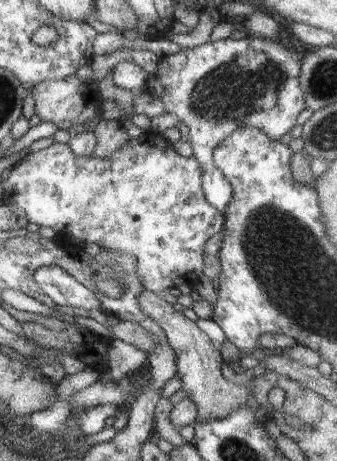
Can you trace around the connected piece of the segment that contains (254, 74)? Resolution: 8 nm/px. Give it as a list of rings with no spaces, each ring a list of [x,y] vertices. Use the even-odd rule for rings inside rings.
[[[247,36],[241,39],[232,39],[231,37],[227,37],[226,39],[216,40],[214,42],[208,41],[205,44],[200,44],[189,49],[183,49],[177,53],[164,55],[159,60],[159,68],[151,73],[147,82],[146,90],[149,91],[152,96],[154,96],[155,103],[158,106],[163,107],[166,110],[166,113],[176,114],[176,118],[188,126],[189,143],[192,144],[193,157],[201,164],[203,170],[203,175],[201,176],[201,187],[203,188],[206,200],[212,206],[214,206],[214,208],[217,208],[222,214],[223,210],[228,206],[228,203],[232,198],[233,190],[230,182],[226,180],[223,172],[216,166],[216,163],[214,162],[214,149],[218,146],[218,144],[220,144],[220,142],[222,142],[222,140],[224,140],[227,136],[230,136],[232,132],[240,127],[258,128],[258,130],[265,132],[272,140],[280,140],[284,134],[291,132],[296,125],[296,118],[298,118],[298,115],[307,108],[304,100],[304,89],[300,86],[299,79],[301,75],[301,64],[302,58],[300,58],[296,52],[292,52],[292,50],[284,48],[284,46],[282,46],[282,42],[280,42],[280,38],[275,41],[272,39],[268,40],[252,36]]]

